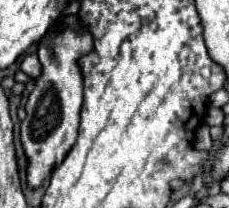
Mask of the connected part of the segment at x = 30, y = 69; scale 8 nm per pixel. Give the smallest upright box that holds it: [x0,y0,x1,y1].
[20,54,40,78]

